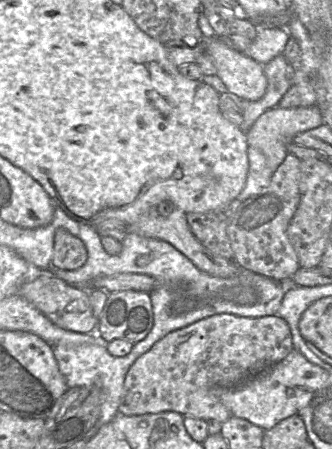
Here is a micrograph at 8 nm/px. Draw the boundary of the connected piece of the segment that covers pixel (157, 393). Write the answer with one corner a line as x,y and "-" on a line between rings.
217,314
167,334
128,370
118,413
138,416
178,412
224,423
232,417
221,402
221,391
255,377
293,350
291,331
281,317
247,318

